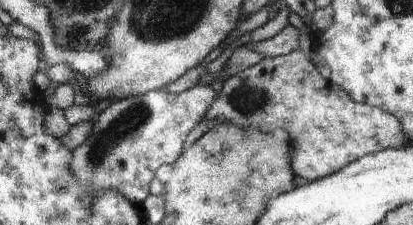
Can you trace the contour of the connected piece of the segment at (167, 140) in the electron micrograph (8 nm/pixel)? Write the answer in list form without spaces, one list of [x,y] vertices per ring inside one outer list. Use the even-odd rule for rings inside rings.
[[[196,83],[179,94],[152,90],[111,101],[102,106],[92,133],[72,150],[73,162],[69,166],[80,184],[87,183],[99,193],[116,190],[138,204],[146,199],[148,183],[156,169],[164,163],[173,164],[184,153],[186,136],[204,119],[216,99],[217,93],[211,85]]]

